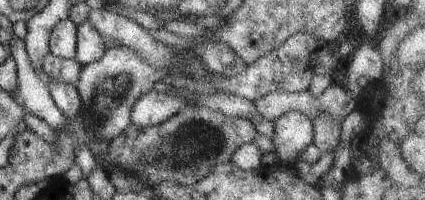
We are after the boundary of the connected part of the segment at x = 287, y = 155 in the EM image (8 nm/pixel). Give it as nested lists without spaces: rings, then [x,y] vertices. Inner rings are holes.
[[[282,112],[274,121],[271,141],[279,163],[295,166],[299,153],[312,141],[312,123],[300,112]]]

